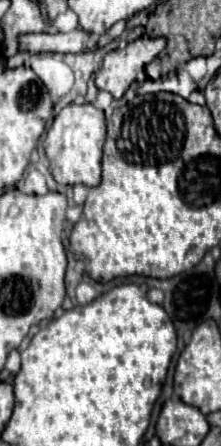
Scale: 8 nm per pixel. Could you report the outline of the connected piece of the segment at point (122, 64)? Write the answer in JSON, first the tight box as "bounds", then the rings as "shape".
{"bounds":[96,37,167,99],"shape":[[[140,37],[126,45],[126,49],[116,49],[106,53],[100,73],[96,73],[96,87],[108,91],[114,99],[120,99],[130,83],[147,79],[145,66],[154,61],[167,45],[167,40]]]}

